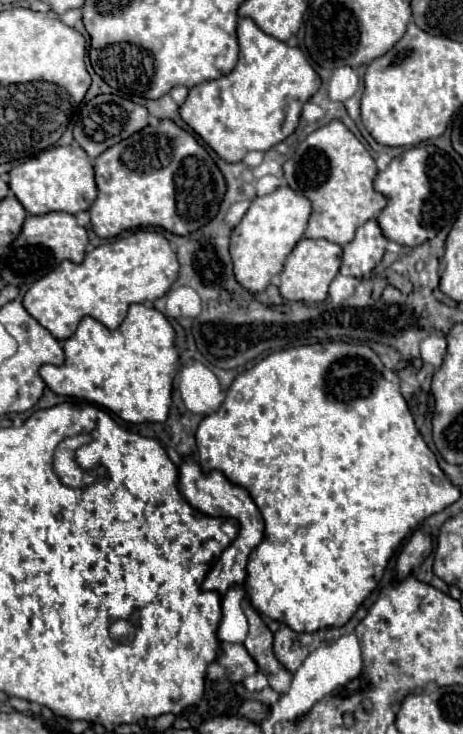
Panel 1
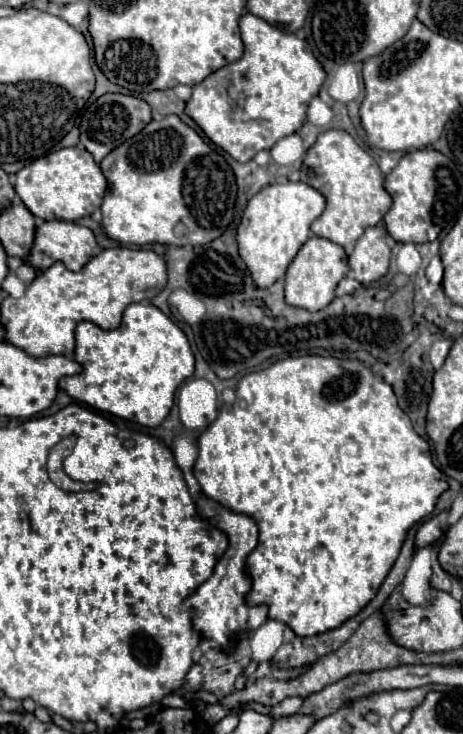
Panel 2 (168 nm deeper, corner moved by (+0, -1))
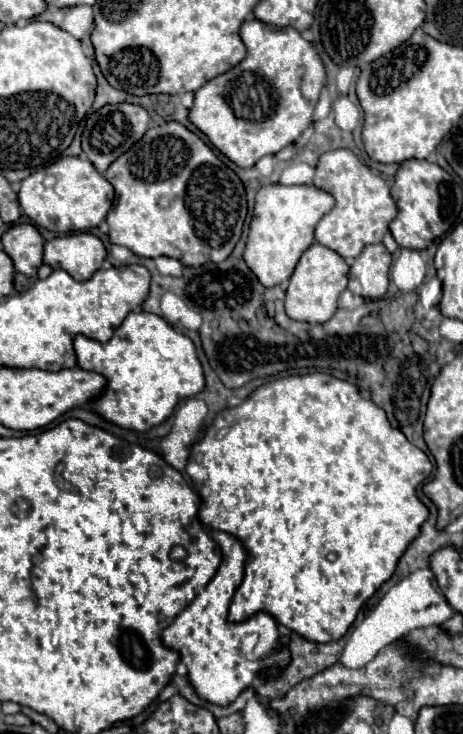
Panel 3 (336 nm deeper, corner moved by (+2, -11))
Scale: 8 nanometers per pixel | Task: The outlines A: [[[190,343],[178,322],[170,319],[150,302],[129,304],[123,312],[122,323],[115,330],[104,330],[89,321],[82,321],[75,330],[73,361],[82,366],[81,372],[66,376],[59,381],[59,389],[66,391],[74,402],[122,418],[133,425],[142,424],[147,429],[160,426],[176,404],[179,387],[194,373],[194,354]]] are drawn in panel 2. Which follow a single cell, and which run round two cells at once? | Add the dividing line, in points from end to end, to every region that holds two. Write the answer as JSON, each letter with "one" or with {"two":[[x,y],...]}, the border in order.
{"A":"one"}

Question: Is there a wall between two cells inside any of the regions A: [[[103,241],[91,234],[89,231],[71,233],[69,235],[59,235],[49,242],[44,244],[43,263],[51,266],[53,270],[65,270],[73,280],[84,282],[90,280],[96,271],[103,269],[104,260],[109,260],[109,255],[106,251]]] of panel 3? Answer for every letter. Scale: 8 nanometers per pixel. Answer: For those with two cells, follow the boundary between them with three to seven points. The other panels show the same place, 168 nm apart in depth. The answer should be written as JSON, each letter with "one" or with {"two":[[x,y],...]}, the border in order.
{"A":"one"}

